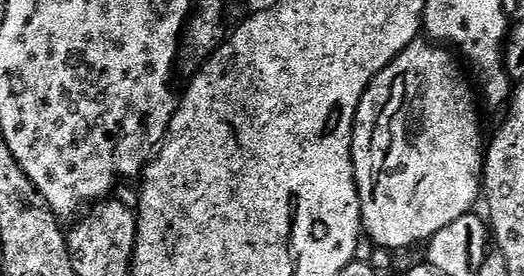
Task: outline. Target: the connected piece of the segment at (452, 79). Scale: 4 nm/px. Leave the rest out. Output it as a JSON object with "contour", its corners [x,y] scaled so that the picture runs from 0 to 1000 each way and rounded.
{"contour":[[[821,152],[805,156],[781,159],[714,283],[676,431],[668,540],[691,764],[691,837],[700,873],[706,866],[729,899],[811,888],[855,804],[899,779],[924,681],[924,493],[920,507],[912,391],[905,380],[906,322],[865,185]]]}

